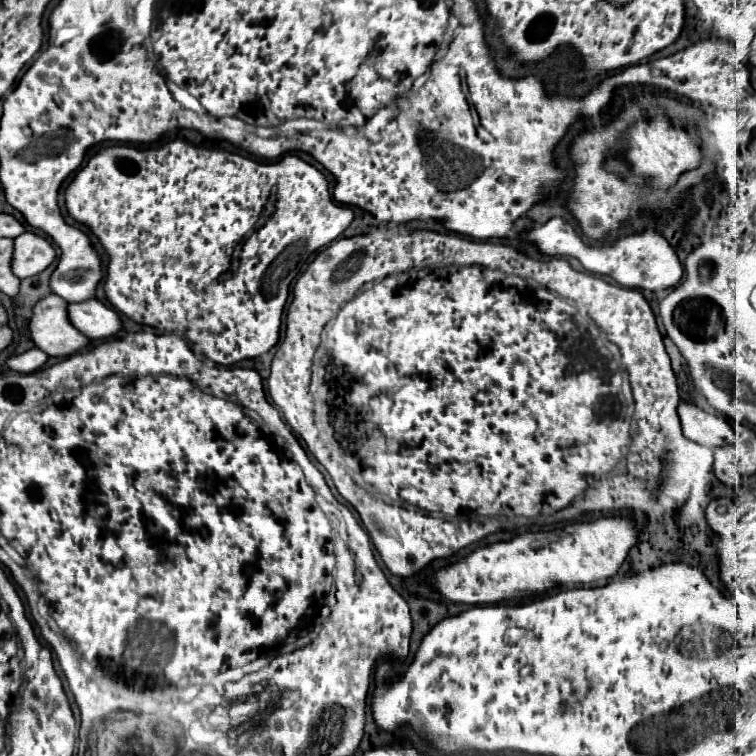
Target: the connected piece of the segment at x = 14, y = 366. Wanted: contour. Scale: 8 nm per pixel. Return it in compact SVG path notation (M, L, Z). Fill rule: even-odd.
M32 348L32 350L24 352L24 354L12 356L12 358L8 360L8 366L10 366L10 370L20 372L20 374L32 374L32 372L42 370L42 368L46 366L48 358L50 358L50 356L48 356L46 352L42 352L42 350L38 350L38 348Z

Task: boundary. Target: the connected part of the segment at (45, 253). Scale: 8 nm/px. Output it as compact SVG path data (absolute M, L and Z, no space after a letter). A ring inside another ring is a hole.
M24 232L14 240L14 260L12 270L18 278L30 278L44 272L56 262L56 250L52 244L32 232Z

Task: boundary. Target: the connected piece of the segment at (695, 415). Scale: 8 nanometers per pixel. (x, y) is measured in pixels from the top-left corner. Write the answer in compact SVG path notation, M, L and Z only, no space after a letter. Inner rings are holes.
M682 400L678 404L678 416L682 420L684 436L702 446L726 446L736 442L732 426L722 416L710 414L692 402Z

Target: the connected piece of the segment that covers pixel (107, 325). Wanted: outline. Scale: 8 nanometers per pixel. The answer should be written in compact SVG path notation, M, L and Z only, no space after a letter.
M86 300L68 306L70 322L92 340L108 340L120 334L122 320L116 310L104 306L100 300Z

